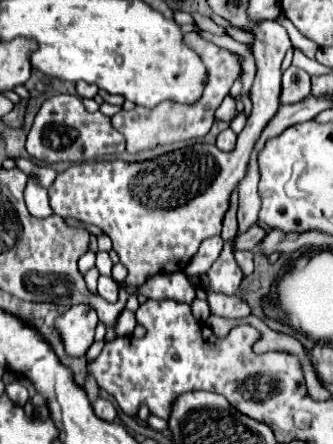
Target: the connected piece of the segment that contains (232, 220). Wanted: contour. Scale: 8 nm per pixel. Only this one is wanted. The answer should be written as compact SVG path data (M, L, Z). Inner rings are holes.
M238 191L232 193L230 209L226 211L226 217L224 217L224 223L222 223L222 233L220 233L220 237L222 237L224 241L234 239L236 233L238 233L238 227L236 227L236 207L238 207Z

